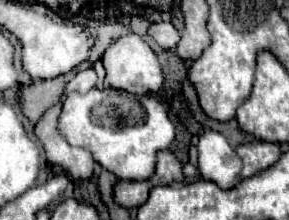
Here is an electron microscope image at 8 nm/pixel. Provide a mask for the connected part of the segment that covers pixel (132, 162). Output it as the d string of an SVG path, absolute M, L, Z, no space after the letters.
M93 88L87 94L67 94L57 128L71 146L87 148L97 164L125 182L147 180L155 170L155 154L169 148L175 138L175 128L161 102L113 88Z

